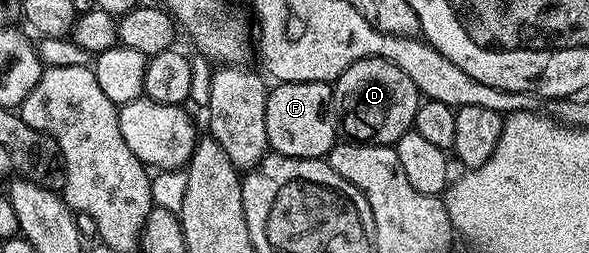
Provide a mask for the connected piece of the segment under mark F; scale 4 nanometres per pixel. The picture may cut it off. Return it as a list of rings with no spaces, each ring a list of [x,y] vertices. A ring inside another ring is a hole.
[[[281,82],[268,93],[265,104],[267,145],[286,158],[326,159],[337,141],[337,111],[329,82]]]

